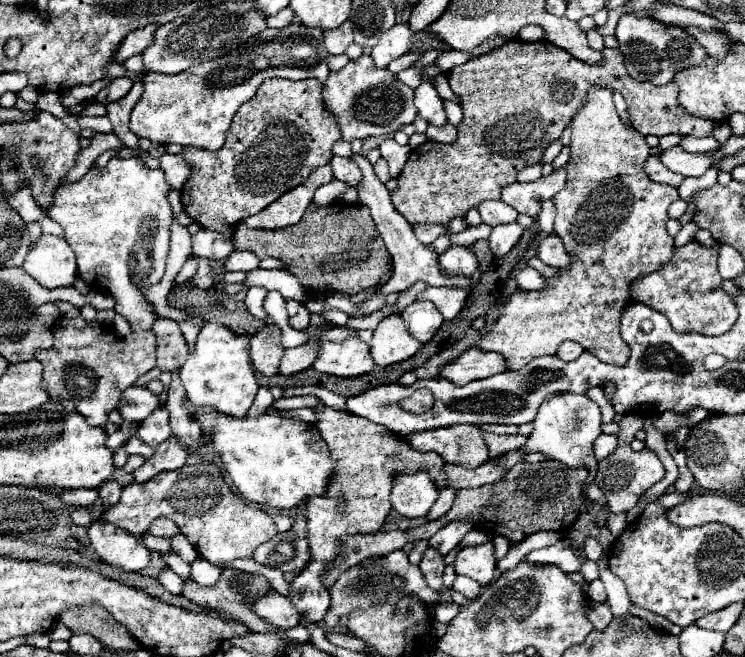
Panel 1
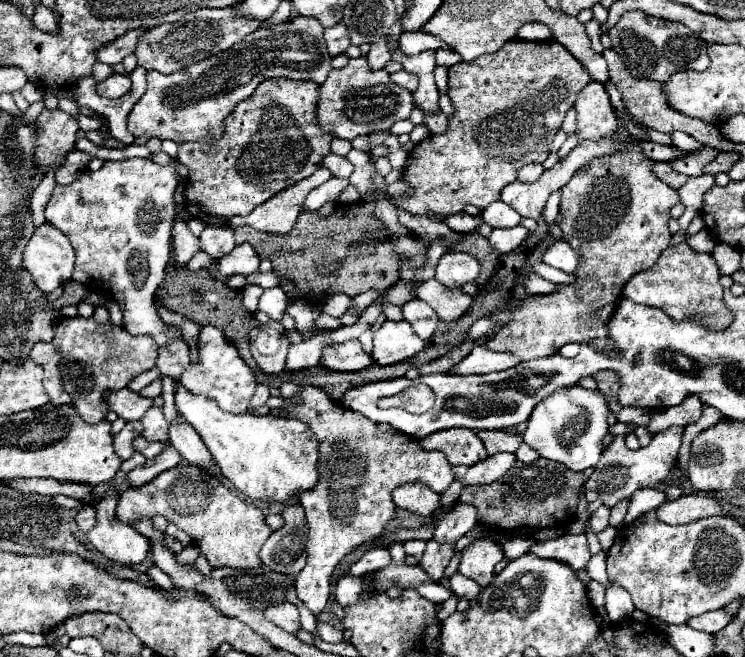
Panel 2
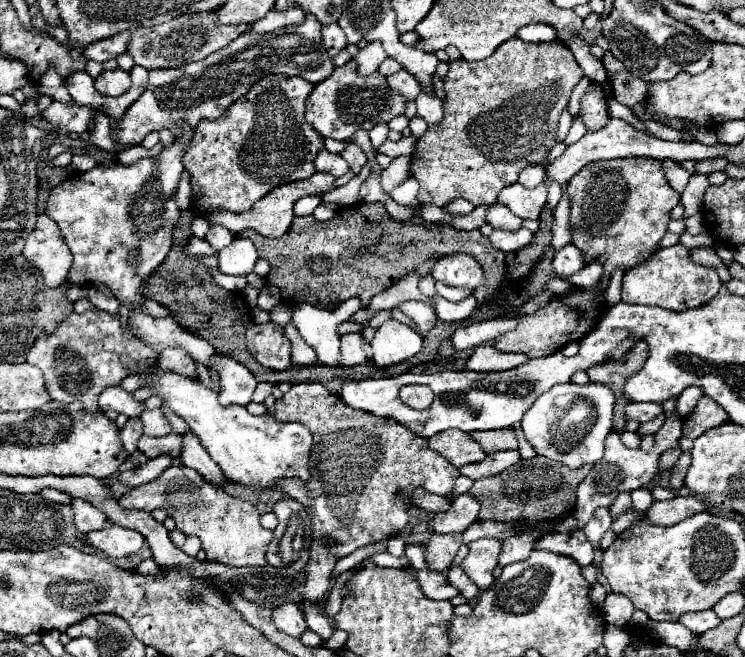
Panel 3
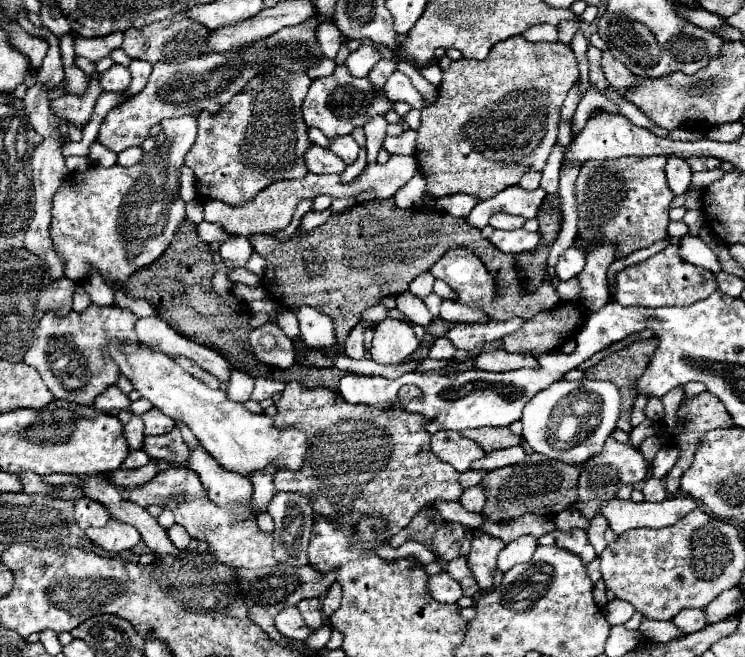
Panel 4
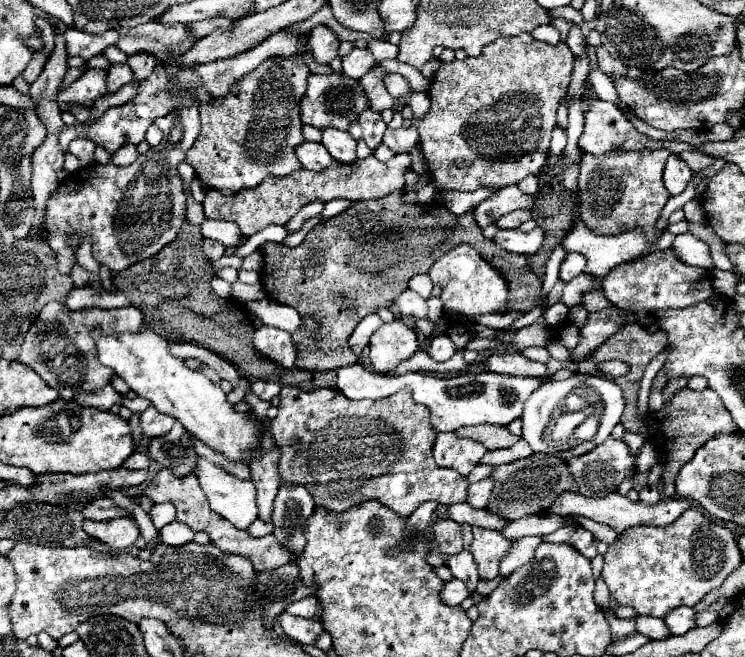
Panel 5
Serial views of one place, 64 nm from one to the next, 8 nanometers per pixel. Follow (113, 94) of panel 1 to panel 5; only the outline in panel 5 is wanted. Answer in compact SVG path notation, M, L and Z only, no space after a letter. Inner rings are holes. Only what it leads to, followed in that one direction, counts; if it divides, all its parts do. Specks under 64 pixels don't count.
M112 64L108 68L108 80L106 80L106 86L108 86L108 92L116 92L120 90L124 84L128 84L132 80L132 70L128 64Z

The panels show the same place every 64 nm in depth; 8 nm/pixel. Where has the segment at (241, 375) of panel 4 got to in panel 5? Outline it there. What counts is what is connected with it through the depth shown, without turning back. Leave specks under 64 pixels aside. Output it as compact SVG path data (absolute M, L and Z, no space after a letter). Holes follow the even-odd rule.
M242 378L242 380L240 380L240 384L238 384L232 392L227 394L227 400L231 404L236 404L240 402L240 400L244 400L244 396L246 396L246 392L248 392L248 386L250 386L250 382L248 382L246 378Z

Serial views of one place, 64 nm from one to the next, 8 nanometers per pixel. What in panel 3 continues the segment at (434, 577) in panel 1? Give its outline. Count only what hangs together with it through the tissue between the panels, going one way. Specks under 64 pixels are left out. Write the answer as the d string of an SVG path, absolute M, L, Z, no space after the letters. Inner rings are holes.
M432 534L426 544L426 564L434 572L444 572L454 560L456 550L462 544L462 534Z

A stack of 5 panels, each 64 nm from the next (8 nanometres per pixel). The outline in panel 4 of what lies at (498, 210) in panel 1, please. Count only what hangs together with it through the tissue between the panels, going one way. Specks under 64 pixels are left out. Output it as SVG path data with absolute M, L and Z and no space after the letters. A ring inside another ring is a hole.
M496 212L492 214L490 218L490 226L496 228L496 230L518 230L524 226L524 218L522 216L512 216L512 214L506 214L506 212Z

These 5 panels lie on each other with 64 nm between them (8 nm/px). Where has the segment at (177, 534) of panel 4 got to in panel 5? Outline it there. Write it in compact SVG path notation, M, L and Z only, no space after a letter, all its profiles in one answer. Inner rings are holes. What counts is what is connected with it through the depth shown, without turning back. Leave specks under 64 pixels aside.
M170 522L168 526L164 526L164 528L160 530L160 538L162 538L162 542L168 544L168 546L184 546L184 544L192 542L194 532L192 532L186 524Z

